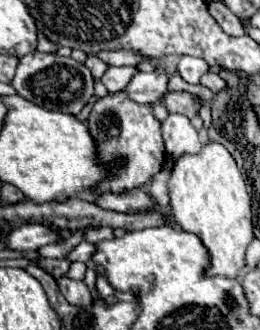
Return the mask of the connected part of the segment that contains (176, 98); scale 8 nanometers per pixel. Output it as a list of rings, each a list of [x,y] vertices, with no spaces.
[[[168,93],[164,97],[164,107],[168,109],[168,113],[180,113],[186,117],[194,117],[200,109],[200,105],[196,105],[192,95],[188,93]]]

